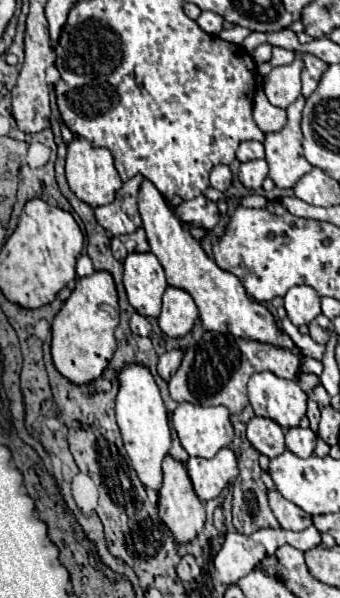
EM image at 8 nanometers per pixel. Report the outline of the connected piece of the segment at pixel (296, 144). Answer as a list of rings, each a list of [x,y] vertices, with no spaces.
[[[298,96],[294,104],[288,106],[286,126],[278,132],[264,134],[266,162],[270,166],[270,178],[278,188],[292,188],[312,164],[302,156],[302,132],[300,116],[304,108],[304,96]]]

